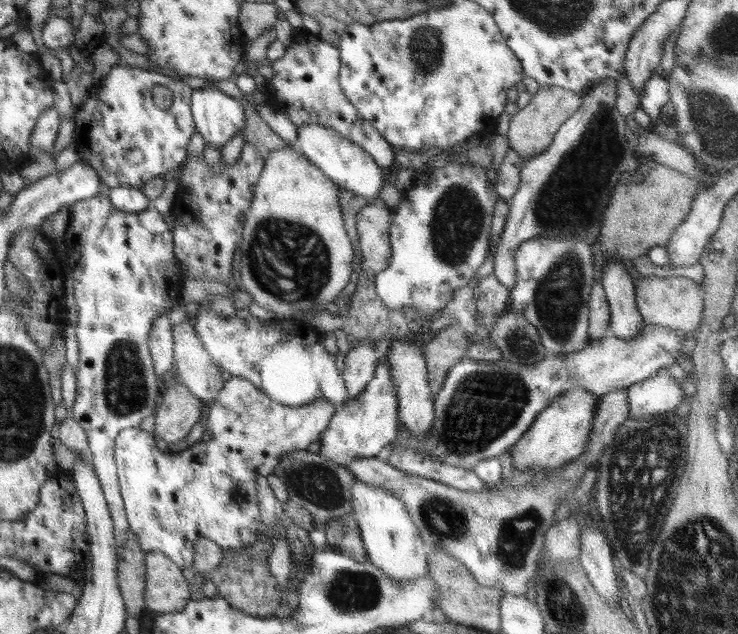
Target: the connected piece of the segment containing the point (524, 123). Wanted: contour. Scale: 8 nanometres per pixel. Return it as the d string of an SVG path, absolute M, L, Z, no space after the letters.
M542 86L532 96L530 103L512 116L507 134L510 149L526 161L544 152L553 142L557 129L580 107L581 96L580 93L572 93L560 86Z

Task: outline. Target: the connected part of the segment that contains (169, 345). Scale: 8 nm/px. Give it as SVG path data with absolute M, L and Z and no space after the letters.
M160 313L152 321L148 347L153 360L154 372L158 377L167 376L174 369L172 329L170 317L166 313Z

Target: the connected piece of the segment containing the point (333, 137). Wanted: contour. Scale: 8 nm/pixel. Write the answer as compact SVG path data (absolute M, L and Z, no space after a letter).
M307 125L302 126L297 132L298 140L291 143L294 150L305 154L330 180L346 190L374 201L380 190L384 188L384 180L389 177L389 181L391 181L393 171L378 166L374 158L366 150L353 144L344 136L337 134L334 130L319 125Z

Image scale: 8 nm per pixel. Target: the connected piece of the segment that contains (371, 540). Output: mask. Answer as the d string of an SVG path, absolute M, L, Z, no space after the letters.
M352 479L352 511L355 514L369 562L379 566L391 580L413 580L427 575L428 547L418 533L406 504L400 497L384 487L368 485L360 479Z

